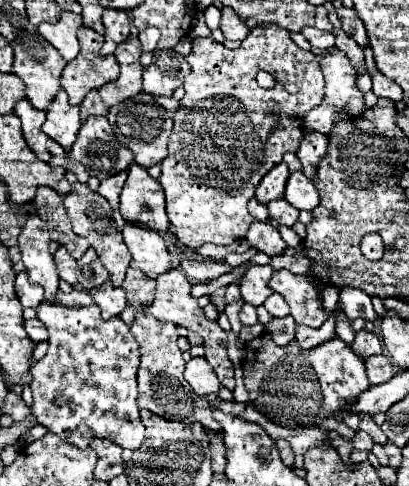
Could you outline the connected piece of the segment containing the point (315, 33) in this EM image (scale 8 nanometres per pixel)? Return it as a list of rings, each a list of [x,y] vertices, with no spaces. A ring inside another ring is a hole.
[[[308,26],[302,30],[302,34],[308,38],[308,42],[314,46],[314,48],[330,48],[334,46],[334,34],[330,32],[322,32],[314,26]]]

